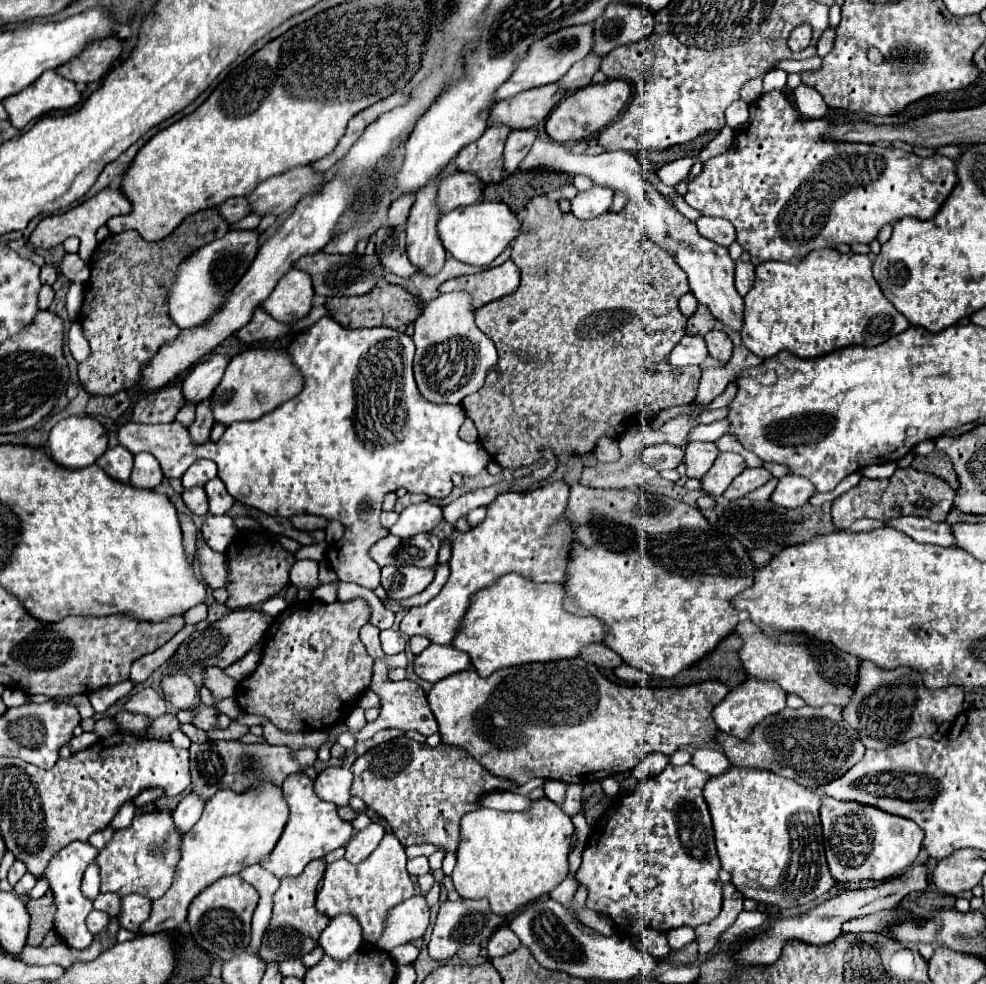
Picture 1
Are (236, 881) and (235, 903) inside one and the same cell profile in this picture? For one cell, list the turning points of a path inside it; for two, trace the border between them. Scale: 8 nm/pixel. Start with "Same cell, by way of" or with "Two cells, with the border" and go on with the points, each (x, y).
Same cell, by way of (229, 895)

